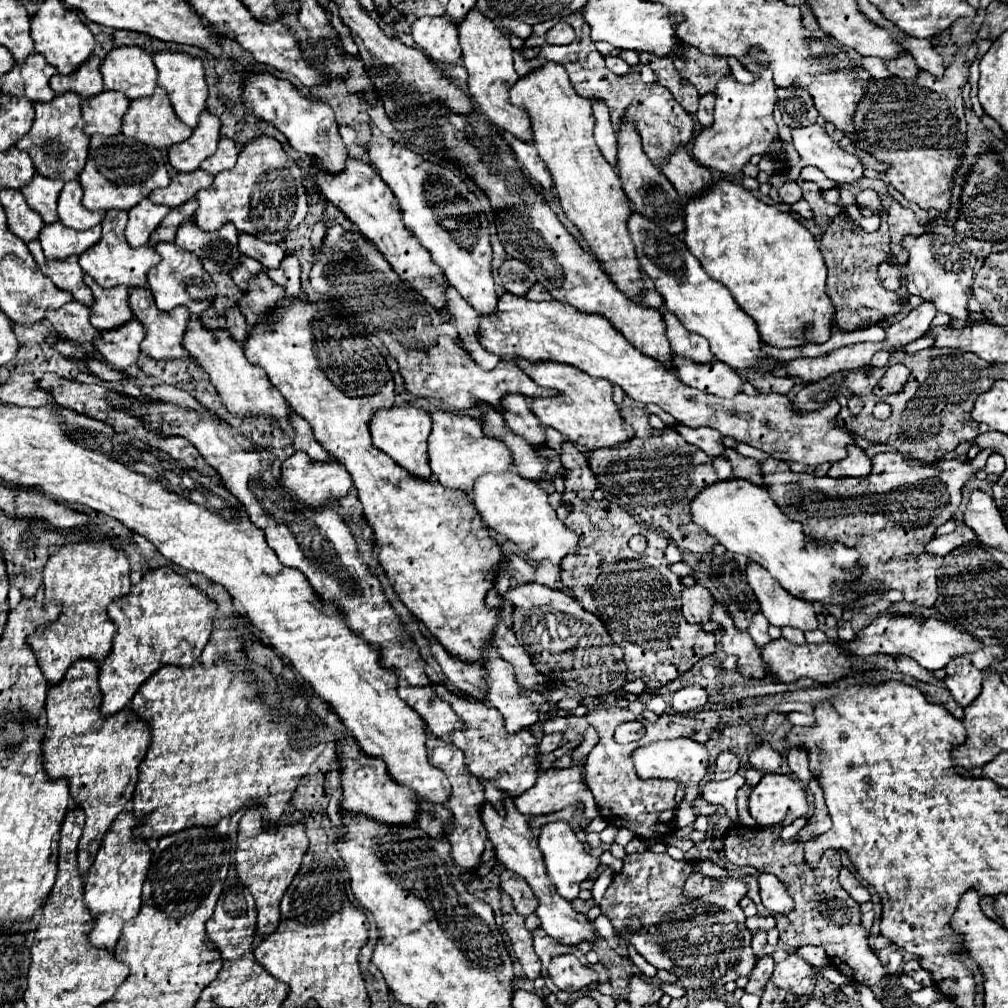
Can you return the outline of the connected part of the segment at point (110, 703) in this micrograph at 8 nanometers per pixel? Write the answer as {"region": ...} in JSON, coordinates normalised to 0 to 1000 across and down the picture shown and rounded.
{"region":[[[156,563],[148,568],[142,570],[142,574],[130,582],[128,590],[114,594],[106,608],[108,614],[114,618],[116,628],[112,634],[112,644],[108,648],[108,652],[98,660],[98,682],[102,688],[102,695],[100,695],[100,709],[102,711],[110,711],[118,705],[122,705],[126,701],[126,697],[132,693],[134,686],[160,662],[164,660],[174,660],[174,662],[191,662],[197,656],[197,650],[201,646],[201,642],[205,640],[207,628],[211,624],[211,612],[213,612],[215,600],[203,592],[197,584],[193,584],[184,572],[176,570],[170,563]]]}

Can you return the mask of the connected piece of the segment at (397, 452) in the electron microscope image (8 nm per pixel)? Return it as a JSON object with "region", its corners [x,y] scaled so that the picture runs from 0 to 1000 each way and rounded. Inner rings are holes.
{"region":[[[390,404],[384,408],[380,406],[368,416],[366,424],[368,424],[370,441],[374,445],[384,449],[392,459],[396,459],[410,473],[428,477],[428,465],[424,453],[424,434],[428,430],[428,414],[420,406],[412,406],[412,404],[400,404],[400,406]]]}

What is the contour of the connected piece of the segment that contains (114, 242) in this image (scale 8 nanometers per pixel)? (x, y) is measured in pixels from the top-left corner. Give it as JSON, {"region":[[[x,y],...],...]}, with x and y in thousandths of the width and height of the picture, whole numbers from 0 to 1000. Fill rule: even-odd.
{"region":[[[110,207],[104,217],[102,217],[102,235],[84,249],[84,253],[78,255],[78,263],[86,273],[90,273],[100,285],[114,285],[114,283],[124,283],[124,285],[144,285],[146,283],[146,271],[154,263],[158,263],[160,255],[156,249],[148,243],[144,245],[130,245],[124,239],[122,227],[126,221],[126,211],[118,207]]]}

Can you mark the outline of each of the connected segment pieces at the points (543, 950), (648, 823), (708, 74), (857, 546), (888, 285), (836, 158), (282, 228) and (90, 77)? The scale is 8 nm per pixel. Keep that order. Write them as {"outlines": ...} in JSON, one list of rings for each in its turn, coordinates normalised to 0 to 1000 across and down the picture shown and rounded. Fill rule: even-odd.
{"outlines":[[[[533,920],[531,924],[527,924],[527,928],[529,928],[529,941],[531,941],[531,945],[533,945],[535,951],[537,951],[537,968],[541,969],[541,978],[546,981],[547,984],[550,984],[550,975],[547,970],[543,968],[543,961],[547,949],[557,947],[557,945],[570,945],[572,951],[574,951],[578,957],[584,957],[584,955],[580,953],[580,947],[578,947],[572,939],[566,939],[566,938],[553,938],[553,934],[549,934],[537,920]]],[[[598,701],[582,707],[582,715],[592,723],[594,737],[588,741],[580,755],[580,769],[582,779],[594,799],[596,811],[602,813],[610,820],[622,820],[632,830],[638,832],[656,832],[658,828],[670,822],[670,785],[674,778],[672,775],[636,775],[628,763],[624,753],[626,741],[612,739],[608,735],[608,725],[614,717],[618,717],[618,703],[614,701]]],[[[676,45],[676,55],[680,57],[680,61],[676,61],[674,57],[666,57],[670,63],[670,68],[676,72],[678,78],[689,84],[693,94],[709,90],[711,80],[719,72],[723,72],[723,64],[719,57],[699,55],[693,49],[688,49],[684,45]]],[[[977,445],[971,447],[971,451],[963,457],[951,457],[951,455],[932,455],[928,459],[914,459],[908,455],[900,455],[886,449],[872,449],[866,457],[866,467],[862,473],[838,473],[838,477],[826,477],[826,473],[797,473],[795,469],[787,469],[781,459],[777,457],[757,457],[757,475],[759,485],[771,499],[771,503],[787,517],[793,517],[799,525],[801,533],[807,533],[807,537],[824,537],[824,539],[836,539],[842,545],[848,545],[854,553],[850,557],[854,564],[854,572],[848,576],[842,576],[842,584],[848,588],[860,588],[864,582],[878,582],[878,584],[890,584],[896,588],[896,594],[914,602],[926,602],[932,590],[930,582],[930,563],[922,551],[918,549],[918,539],[922,539],[928,533],[928,527],[945,513],[953,499],[953,483],[961,475],[961,471],[975,465],[979,453],[985,447]],[[864,551],[870,551],[870,557],[864,555]]],[[[874,261],[870,269],[872,269],[872,279],[874,279],[874,283],[878,287],[890,289],[894,285],[894,273],[896,271],[894,271],[894,267],[890,263],[886,263],[886,261]]],[[[803,124],[785,128],[787,144],[795,154],[795,160],[780,168],[777,173],[782,179],[790,180],[794,169],[800,165],[813,166],[828,182],[844,182],[856,176],[856,164],[852,158],[836,150],[814,124]]],[[[257,136],[249,142],[245,142],[235,158],[235,164],[227,170],[221,170],[213,174],[213,180],[207,188],[201,188],[195,191],[195,209],[191,219],[201,229],[215,229],[223,221],[231,221],[239,231],[251,231],[255,237],[263,241],[279,241],[285,233],[283,229],[291,229],[305,213],[305,191],[301,186],[301,174],[299,168],[293,164],[291,158],[285,156],[285,152],[279,148],[279,142],[269,136]]],[[[90,55],[76,70],[72,70],[70,74],[53,74],[51,76],[51,88],[53,92],[61,94],[66,90],[72,90],[76,94],[80,94],[82,98],[88,96],[96,96],[98,92],[102,92],[102,80],[100,80],[100,72],[98,72],[98,59],[94,55]]]]}

